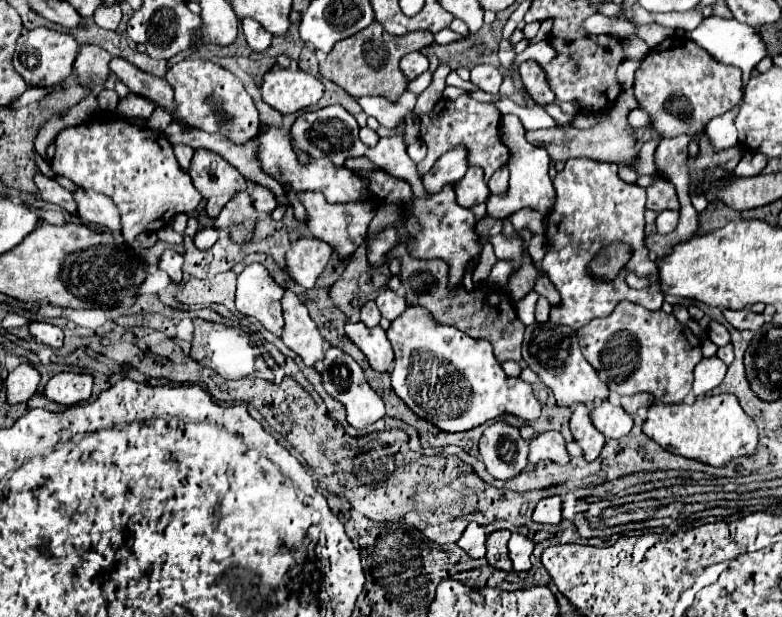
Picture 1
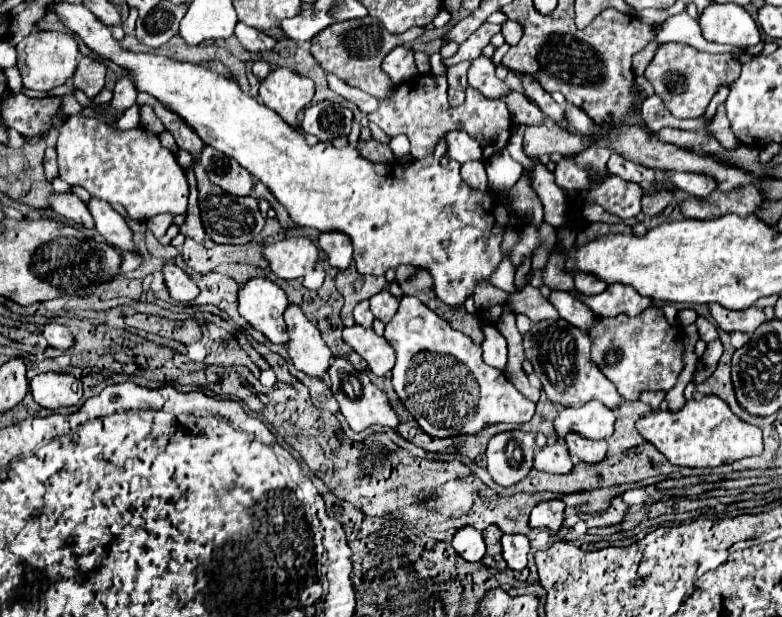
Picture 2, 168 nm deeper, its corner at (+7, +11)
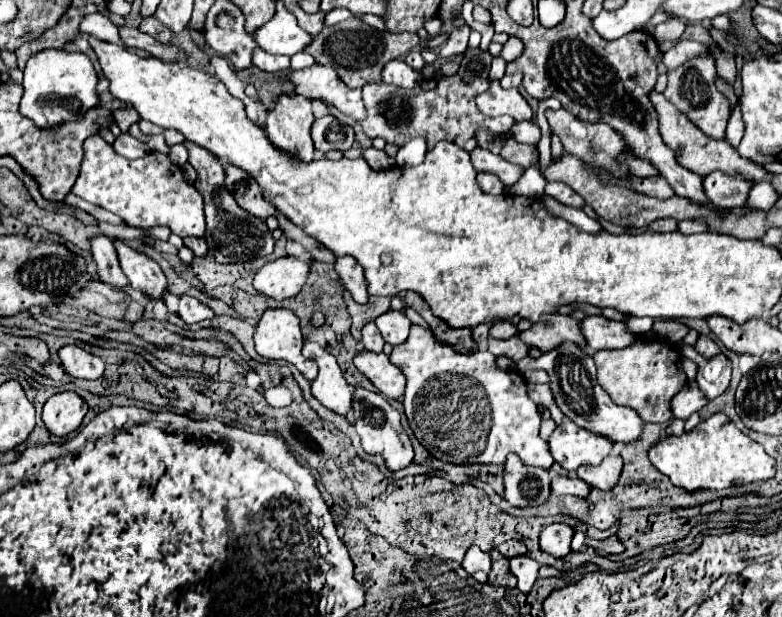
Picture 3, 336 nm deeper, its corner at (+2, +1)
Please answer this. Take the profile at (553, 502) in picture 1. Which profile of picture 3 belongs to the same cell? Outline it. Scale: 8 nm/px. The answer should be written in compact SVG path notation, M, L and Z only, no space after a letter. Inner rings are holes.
M561 522L549 524L545 530L541 530L539 540L541 540L541 550L561 558L565 554L569 554L569 546L571 546L571 536L573 536L573 528Z

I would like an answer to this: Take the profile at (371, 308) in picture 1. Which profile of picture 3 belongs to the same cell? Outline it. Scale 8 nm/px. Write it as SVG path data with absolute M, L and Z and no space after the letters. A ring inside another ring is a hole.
M367 322L363 326L363 338L361 338L365 350L371 350L371 352L381 352L383 350L383 336L379 334L377 326L373 322Z

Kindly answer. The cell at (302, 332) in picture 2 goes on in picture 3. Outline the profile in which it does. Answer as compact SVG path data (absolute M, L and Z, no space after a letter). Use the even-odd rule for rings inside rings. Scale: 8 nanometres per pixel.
M311 340L303 342L303 356L313 358L317 362L317 366L319 366L317 378L311 380L313 396L323 406L327 406L329 410L333 410L337 414L347 414L347 410L351 408L351 396L353 396L351 390L353 388L343 378L335 356L329 354L319 344L311 342Z

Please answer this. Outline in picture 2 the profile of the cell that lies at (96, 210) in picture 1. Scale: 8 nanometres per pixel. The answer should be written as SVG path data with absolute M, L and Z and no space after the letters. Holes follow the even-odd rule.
M90 200L88 210L94 216L96 230L104 236L104 240L110 246L114 246L118 250L126 250L126 252L136 252L134 240L132 240L132 230L124 222L124 218L110 208L108 202L104 202L104 200Z

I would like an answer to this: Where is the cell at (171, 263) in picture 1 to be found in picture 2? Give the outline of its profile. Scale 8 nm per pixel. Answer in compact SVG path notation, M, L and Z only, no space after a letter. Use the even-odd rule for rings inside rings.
M176 264L164 266L164 280L166 280L172 300L176 300L176 302L192 302L198 296L198 286Z

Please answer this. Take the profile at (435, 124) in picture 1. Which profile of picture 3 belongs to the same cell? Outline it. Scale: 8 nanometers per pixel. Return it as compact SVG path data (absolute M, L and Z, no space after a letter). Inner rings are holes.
M447 76L441 80L429 78L423 80L419 86L413 90L403 90L391 84L367 84L363 88L363 102L367 106L367 118L361 122L365 134L369 138L381 136L385 142L391 144L405 144L411 138L425 138L427 140L427 150L435 146L439 140L447 140L457 144L463 150L473 150L477 148L477 130L481 126L489 128L493 134L507 134L511 126L515 124L513 118L507 116L497 116L497 118L487 118L481 114L475 106L475 96L477 96L477 82L489 82L489 80L475 80L471 84L463 84L459 76ZM387 106L393 108L393 118L387 116Z

